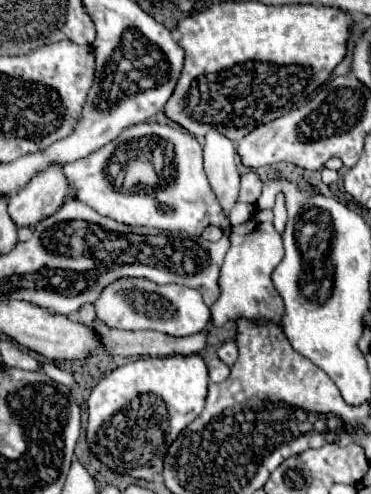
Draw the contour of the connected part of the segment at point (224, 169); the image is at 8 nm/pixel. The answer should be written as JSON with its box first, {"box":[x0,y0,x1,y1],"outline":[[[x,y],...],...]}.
{"box":[204,131,240,213],"outline":[[[208,131],[204,137],[204,171],[224,205],[224,213],[230,213],[236,203],[236,189],[240,187],[240,171],[236,145],[222,133]]]}

